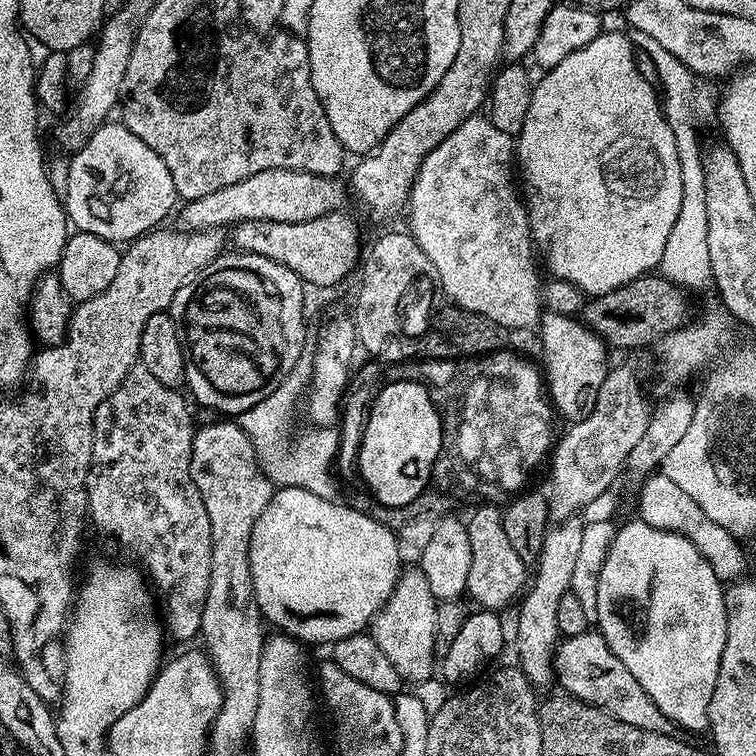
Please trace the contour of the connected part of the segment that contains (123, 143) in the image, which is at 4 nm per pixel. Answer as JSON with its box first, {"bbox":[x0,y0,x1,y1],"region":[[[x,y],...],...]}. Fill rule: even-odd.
{"bbox":[62,122,178,242],"region":[[[106,122],[92,137],[75,152],[71,153],[68,164],[68,189],[63,189],[62,203],[68,213],[73,229],[90,234],[98,234],[98,238],[113,242],[131,242],[153,231],[165,223],[168,211],[178,204],[174,178],[170,178],[170,170],[166,170],[166,162],[138,138],[122,122]]]}

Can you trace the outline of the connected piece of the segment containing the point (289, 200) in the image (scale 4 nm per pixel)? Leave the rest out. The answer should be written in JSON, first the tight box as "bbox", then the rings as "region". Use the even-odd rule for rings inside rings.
{"bbox":[179,167,348,231],"region":[[[276,167],[252,174],[203,198],[185,201],[179,209],[181,224],[189,231],[226,228],[242,221],[306,222],[339,211],[348,199],[347,185],[339,177],[314,175],[293,168]]]}

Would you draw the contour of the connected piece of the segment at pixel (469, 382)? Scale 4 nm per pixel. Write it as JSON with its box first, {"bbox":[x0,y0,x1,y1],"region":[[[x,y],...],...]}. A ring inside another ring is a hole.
{"bbox":[387,350,554,502],"region":[[[495,350],[451,360],[400,360],[387,369],[388,380],[413,380],[422,384],[438,410],[442,446],[432,470],[432,480],[444,492],[473,492],[484,502],[507,501],[525,487],[528,475],[543,460],[545,463],[553,447],[554,409],[546,395],[545,377],[537,365],[535,368],[526,357],[510,351]]]}

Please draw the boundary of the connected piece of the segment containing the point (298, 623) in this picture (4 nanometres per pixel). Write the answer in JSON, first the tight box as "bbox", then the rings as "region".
{"bbox":[250,487,402,646],"region":[[[277,487],[273,491],[270,502],[266,510],[262,510],[262,515],[258,517],[258,522],[254,522],[254,530],[250,534],[250,574],[252,575],[252,589],[254,598],[260,607],[260,615],[264,617],[273,629],[279,630],[283,635],[292,636],[295,640],[303,642],[305,645],[325,644],[331,646],[337,640],[348,638],[350,634],[358,634],[365,631],[371,625],[380,608],[390,598],[394,586],[398,582],[402,571],[402,561],[400,559],[400,542],[395,531],[392,532],[380,520],[375,520],[372,516],[367,516],[364,512],[359,512],[356,508],[347,508],[336,500],[318,498],[318,494],[310,494],[310,490],[301,488]]]}

